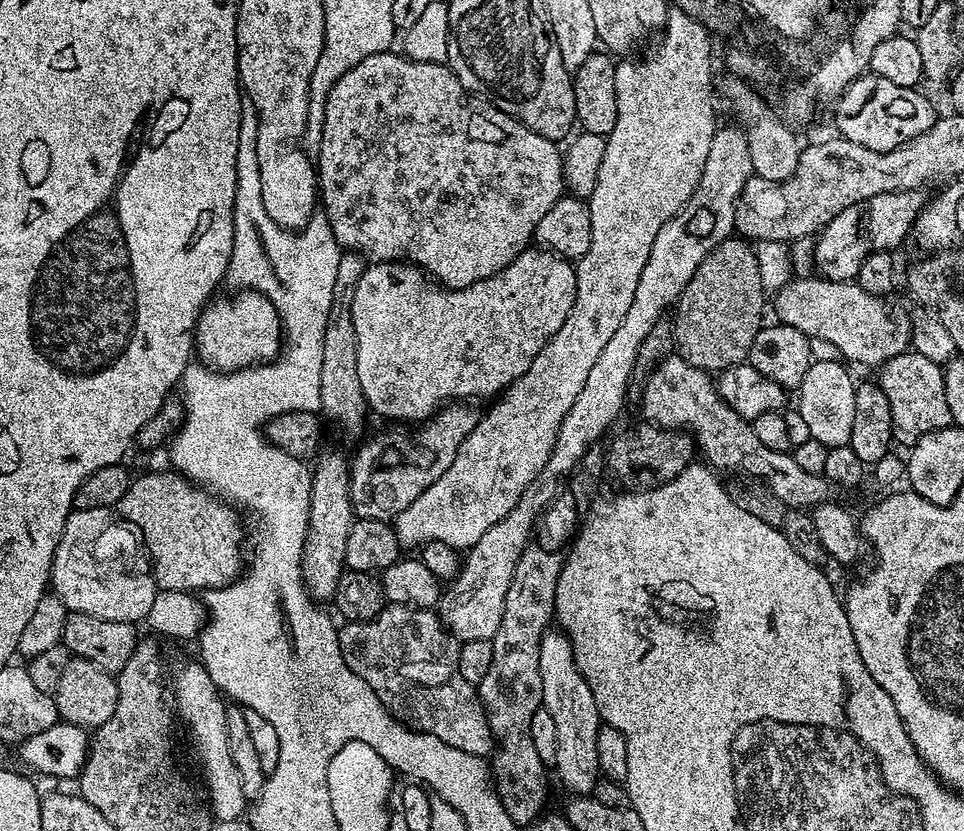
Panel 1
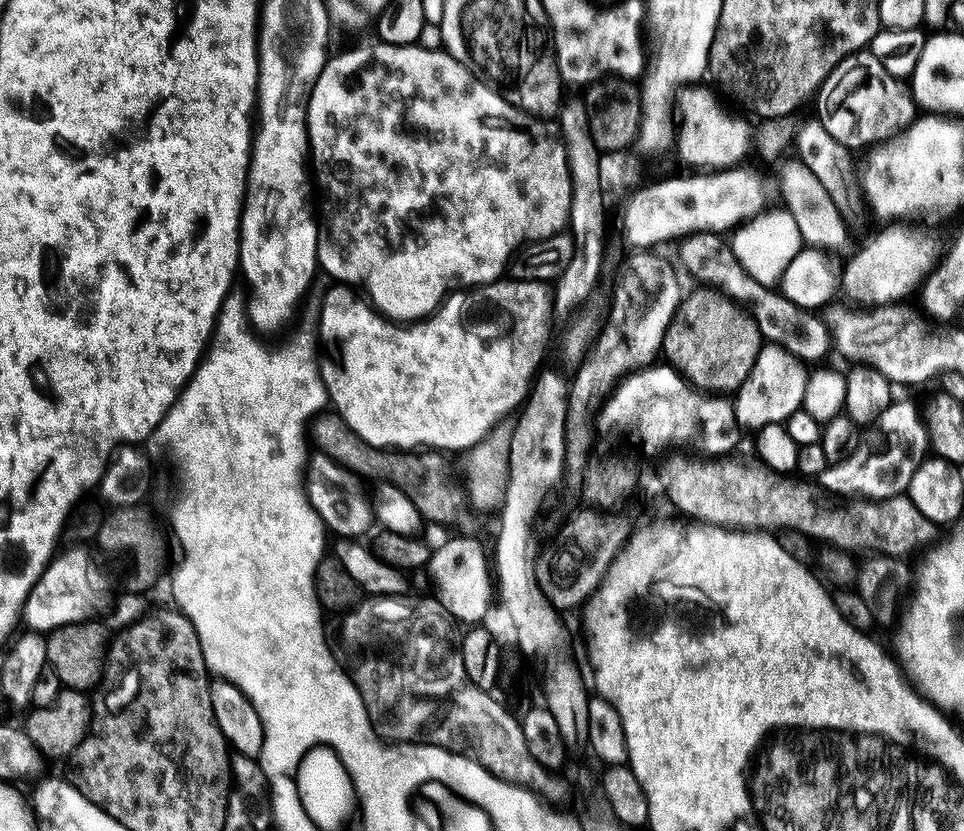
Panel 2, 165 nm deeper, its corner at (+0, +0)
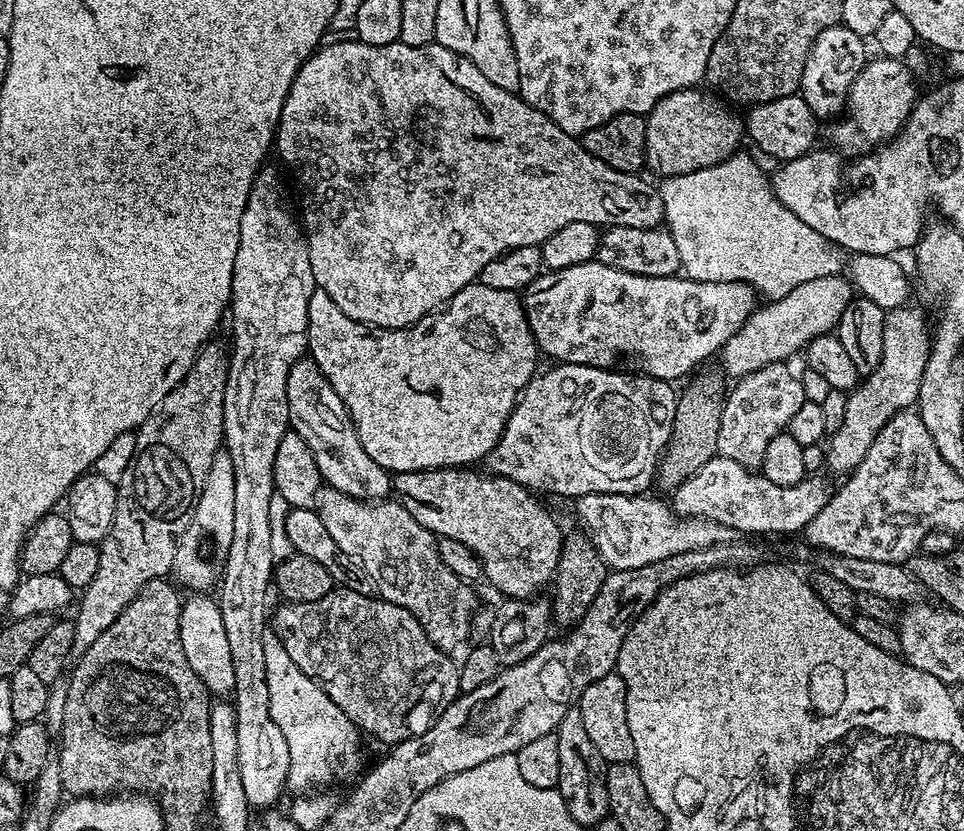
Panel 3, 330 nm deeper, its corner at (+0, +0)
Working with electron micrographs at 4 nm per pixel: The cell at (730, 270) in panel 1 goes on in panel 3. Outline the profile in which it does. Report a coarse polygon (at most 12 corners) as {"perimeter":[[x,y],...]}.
{"perimeter":[[691,377],[679,393],[654,484],[675,493],[718,454],[726,387]]}

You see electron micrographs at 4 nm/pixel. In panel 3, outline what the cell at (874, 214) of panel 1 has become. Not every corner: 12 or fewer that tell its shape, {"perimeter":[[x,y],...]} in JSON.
{"perimeter":[[600,258],[522,292],[552,362],[677,382],[757,309],[741,280]]}

